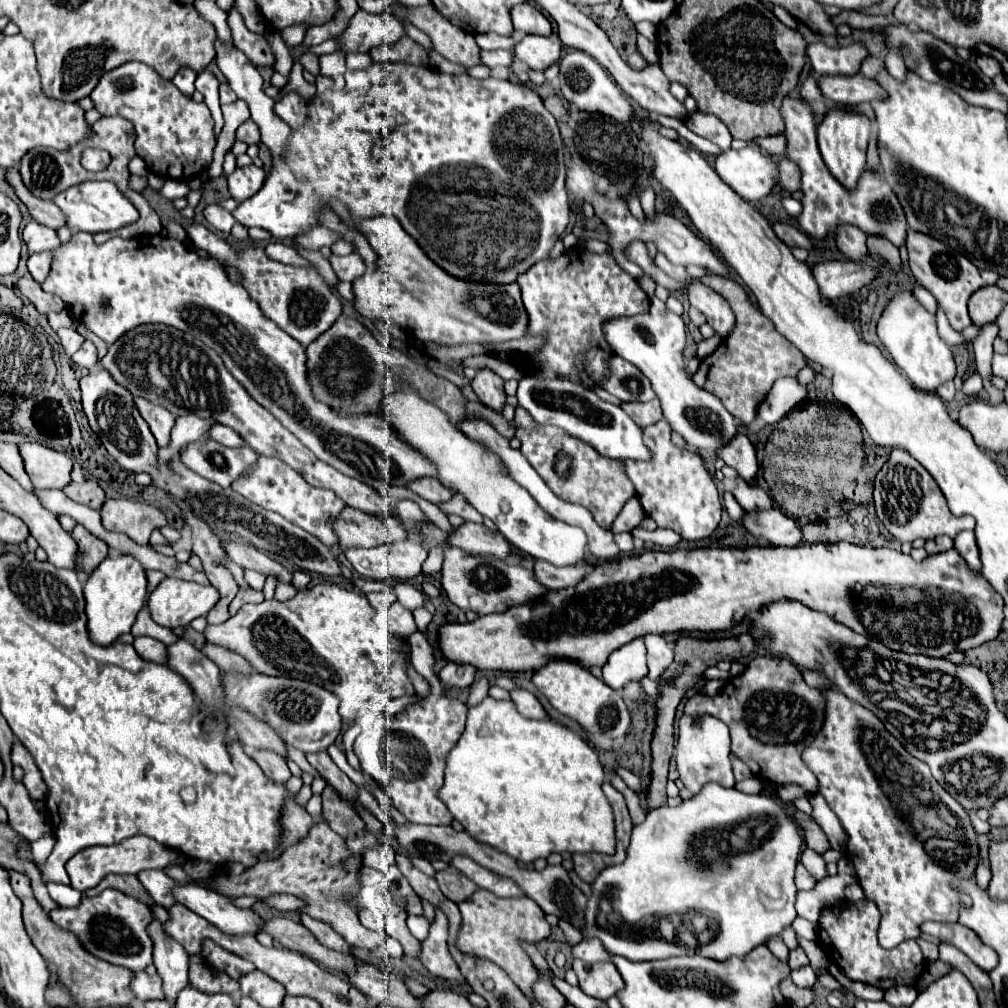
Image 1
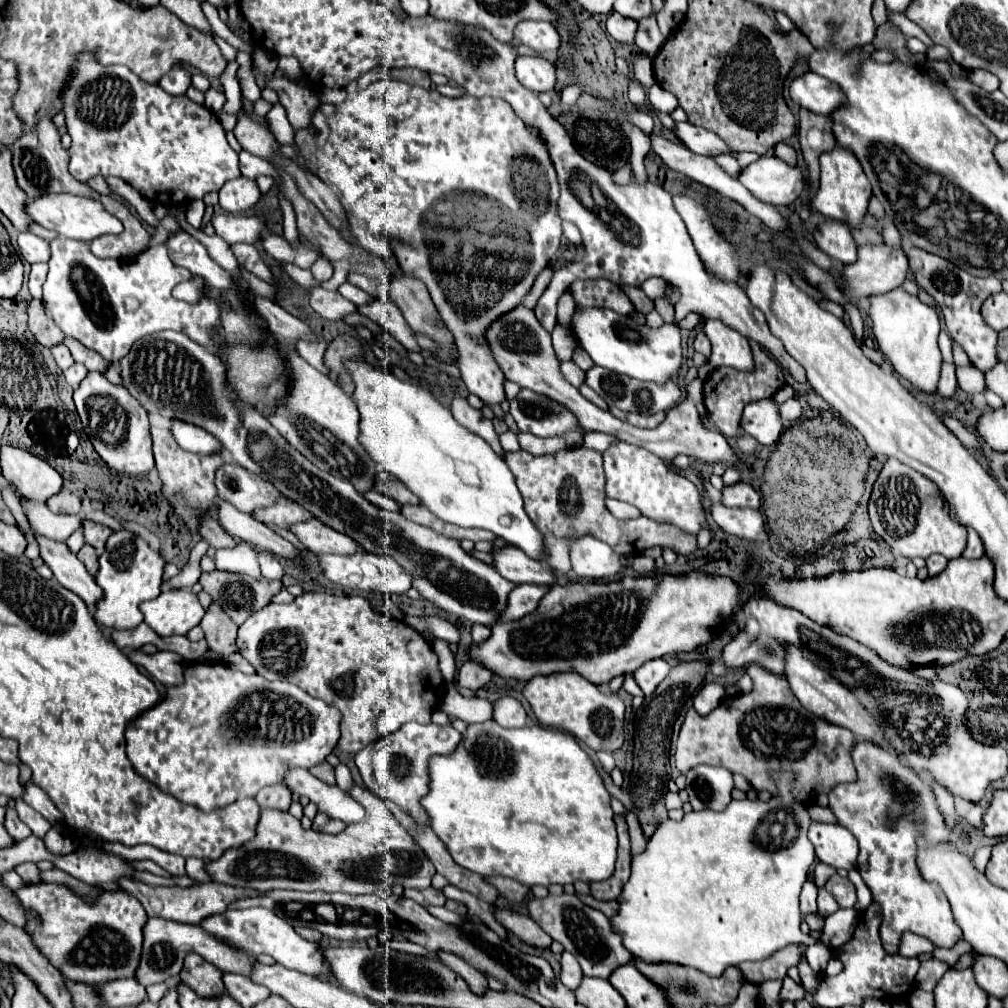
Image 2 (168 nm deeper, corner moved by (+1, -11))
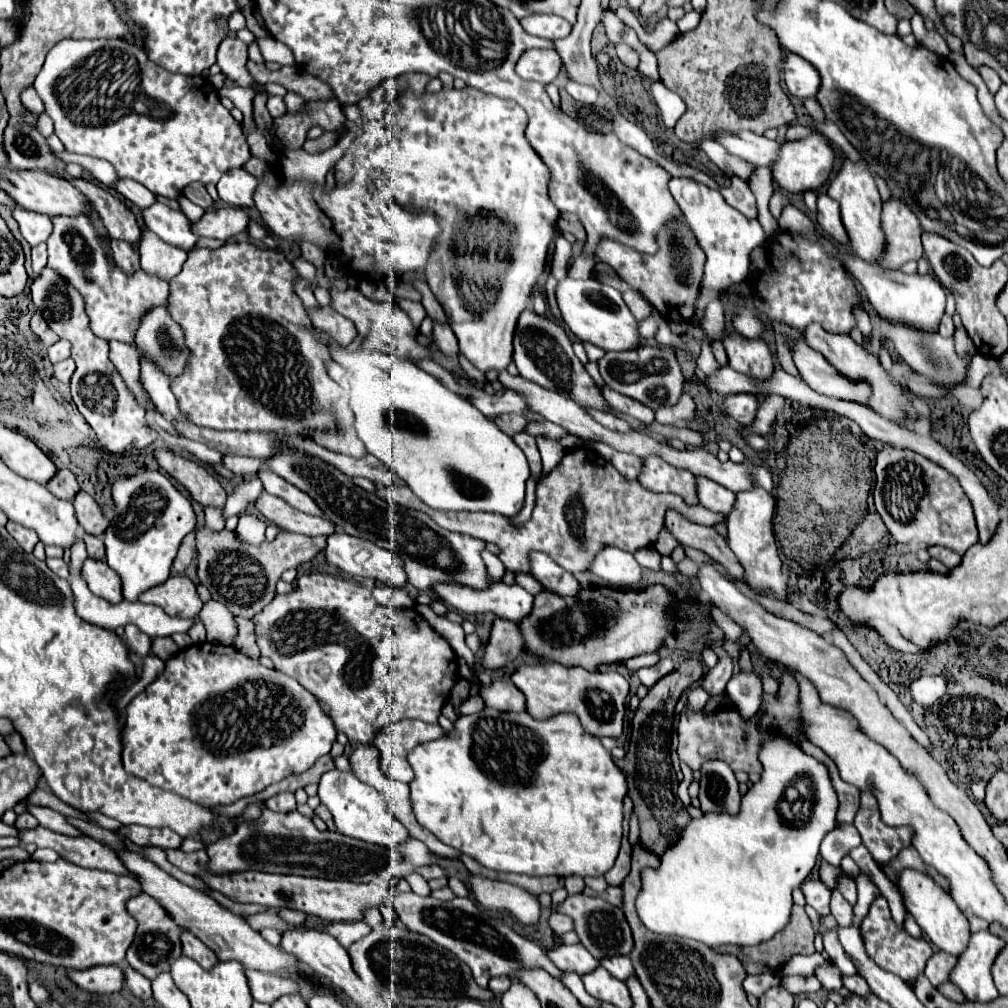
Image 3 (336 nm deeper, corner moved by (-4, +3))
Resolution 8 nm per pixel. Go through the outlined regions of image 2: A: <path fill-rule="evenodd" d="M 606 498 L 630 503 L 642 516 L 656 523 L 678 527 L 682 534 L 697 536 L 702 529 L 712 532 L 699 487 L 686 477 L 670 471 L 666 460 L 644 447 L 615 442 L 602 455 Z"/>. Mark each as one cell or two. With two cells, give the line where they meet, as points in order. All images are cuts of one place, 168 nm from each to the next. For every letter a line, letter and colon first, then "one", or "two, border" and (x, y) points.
A: one

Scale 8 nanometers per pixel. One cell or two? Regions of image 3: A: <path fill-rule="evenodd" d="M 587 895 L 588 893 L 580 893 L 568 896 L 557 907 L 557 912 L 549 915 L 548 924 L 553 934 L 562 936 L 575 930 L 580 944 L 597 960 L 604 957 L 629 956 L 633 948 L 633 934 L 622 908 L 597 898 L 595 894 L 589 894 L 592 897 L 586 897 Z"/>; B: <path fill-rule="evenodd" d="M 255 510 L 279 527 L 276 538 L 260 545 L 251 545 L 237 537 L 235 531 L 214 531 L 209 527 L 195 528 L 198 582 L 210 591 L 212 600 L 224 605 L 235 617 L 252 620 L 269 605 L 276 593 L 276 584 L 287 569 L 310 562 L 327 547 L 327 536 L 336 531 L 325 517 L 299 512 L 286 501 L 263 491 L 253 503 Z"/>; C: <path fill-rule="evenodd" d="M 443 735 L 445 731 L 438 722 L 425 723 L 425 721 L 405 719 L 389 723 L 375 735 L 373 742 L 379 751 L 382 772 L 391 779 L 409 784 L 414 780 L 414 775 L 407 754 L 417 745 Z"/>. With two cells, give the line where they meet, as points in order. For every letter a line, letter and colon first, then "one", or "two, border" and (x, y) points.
A: two, border (557, 912), (567, 915), (573, 921), (575, 929)
B: two, border (279, 530), (289, 530), (308, 536), (326, 536)
C: one

